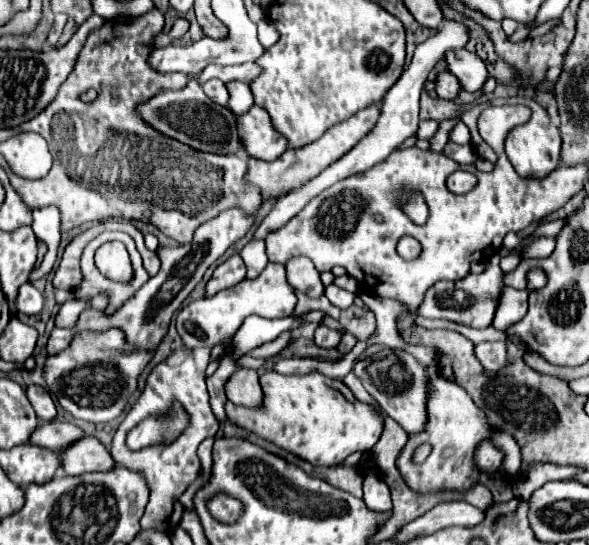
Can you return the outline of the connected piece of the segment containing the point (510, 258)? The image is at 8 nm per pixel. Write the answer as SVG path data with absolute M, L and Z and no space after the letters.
M512 250L510 254L506 254L506 256L500 260L500 268L502 268L504 272L510 272L510 270L514 270L514 268L520 264L520 260L522 260L520 252L518 252L518 250Z

